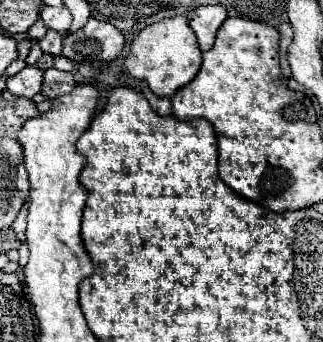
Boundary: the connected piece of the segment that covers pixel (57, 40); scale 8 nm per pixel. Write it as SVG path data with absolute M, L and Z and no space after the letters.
M47 30L47 34L39 40L39 46L47 54L61 54L61 50L63 50L63 34L59 34L55 30Z

